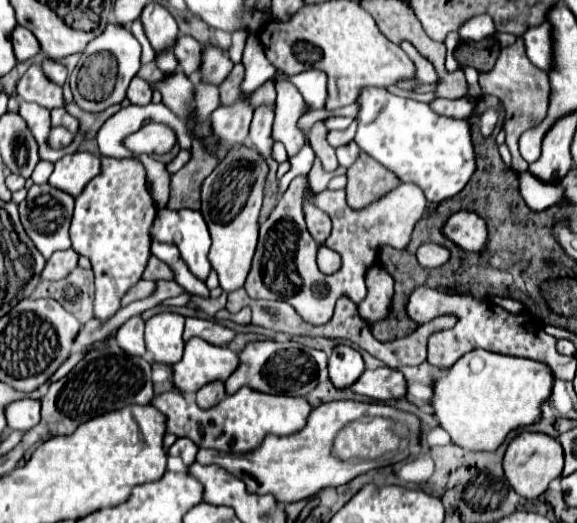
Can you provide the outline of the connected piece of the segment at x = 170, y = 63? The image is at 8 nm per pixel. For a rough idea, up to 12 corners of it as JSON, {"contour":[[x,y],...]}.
{"contour":[[173,51],[157,57],[155,63],[163,75],[177,71],[177,59]]}

